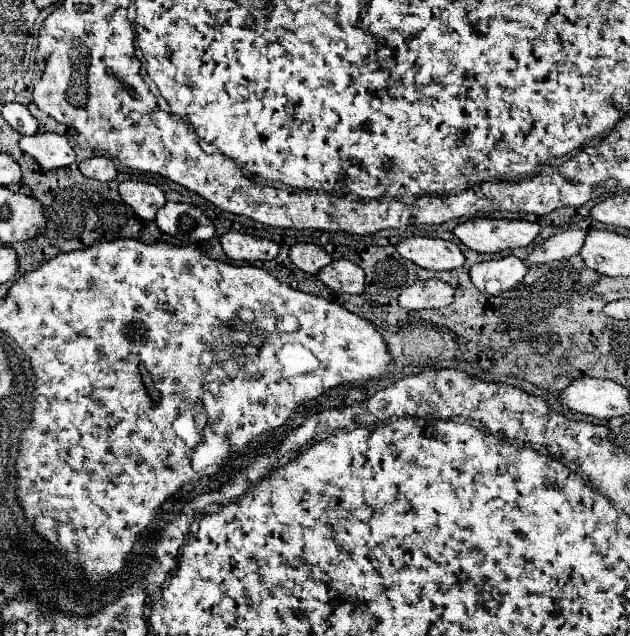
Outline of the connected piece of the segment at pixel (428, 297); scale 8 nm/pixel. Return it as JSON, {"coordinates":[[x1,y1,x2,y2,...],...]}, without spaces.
{"coordinates":[[425,280,405,288,399,296,399,306,407,310,423,310,423,308,443,308,453,302,453,288,441,280]]}

